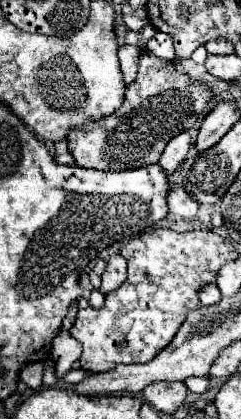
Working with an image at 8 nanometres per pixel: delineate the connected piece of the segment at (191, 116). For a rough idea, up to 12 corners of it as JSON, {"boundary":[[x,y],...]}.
{"boundary":[[144,51],[122,107],[70,131],[76,165],[158,163],[214,93]]}

